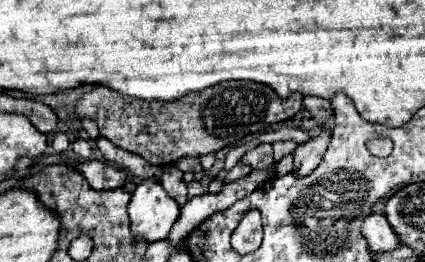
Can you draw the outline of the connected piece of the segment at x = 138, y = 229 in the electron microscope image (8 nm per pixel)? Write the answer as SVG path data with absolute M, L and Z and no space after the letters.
M148 178L140 182L128 206L132 234L156 242L168 236L180 216L180 206L168 196L160 180Z

